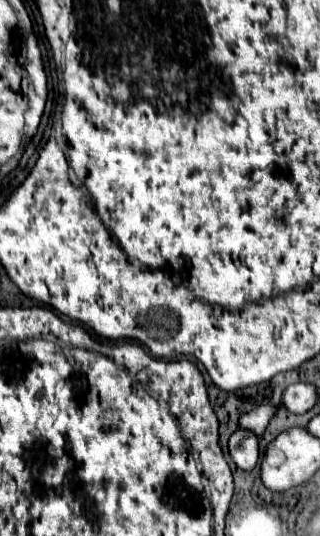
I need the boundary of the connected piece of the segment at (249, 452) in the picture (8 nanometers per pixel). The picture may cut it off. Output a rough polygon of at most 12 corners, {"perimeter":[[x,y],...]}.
{"perimeter":[[236,429],[228,443],[234,463],[246,471],[260,455],[260,437]]}

